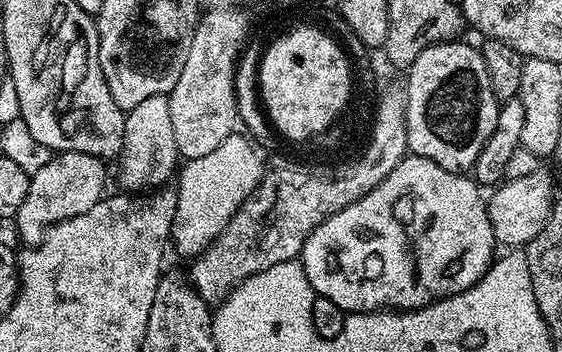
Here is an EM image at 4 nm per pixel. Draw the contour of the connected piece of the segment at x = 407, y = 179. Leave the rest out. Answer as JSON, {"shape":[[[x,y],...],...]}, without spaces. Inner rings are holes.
{"shape":[[[412,153],[406,154],[405,158],[399,161],[399,165],[395,165],[395,169],[391,169],[391,173],[387,173],[387,177],[383,177],[383,181],[379,181],[379,185],[375,185],[375,189],[371,189],[371,193],[361,196],[359,201],[347,205],[339,213],[324,219],[307,237],[305,246],[301,248],[299,261],[307,273],[307,281],[313,286],[314,296],[322,295],[335,301],[335,305],[339,305],[339,309],[343,309],[347,313],[384,311],[386,309],[393,313],[400,313],[402,311],[418,311],[420,307],[426,307],[449,295],[458,295],[471,289],[471,285],[480,281],[483,273],[487,273],[487,269],[493,264],[495,258],[495,252],[493,252],[495,240],[489,220],[487,199],[484,194],[482,196],[481,194],[483,194],[482,188],[468,174],[448,171],[435,165],[435,161],[427,161]]]}

